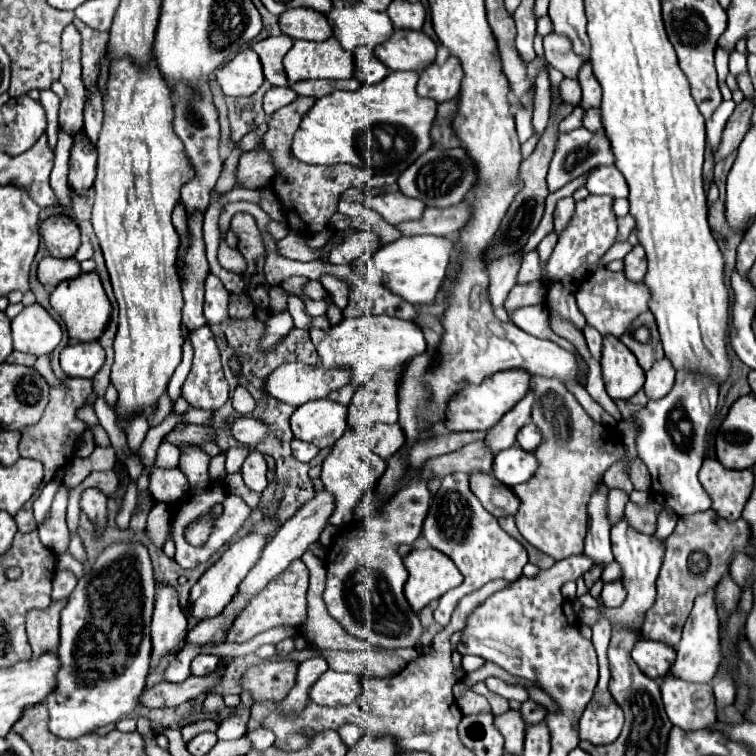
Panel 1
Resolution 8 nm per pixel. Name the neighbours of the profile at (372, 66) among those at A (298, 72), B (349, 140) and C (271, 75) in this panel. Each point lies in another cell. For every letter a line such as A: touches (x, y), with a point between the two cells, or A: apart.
A: touches (353, 64)
B: touches (377, 82)
C: apart

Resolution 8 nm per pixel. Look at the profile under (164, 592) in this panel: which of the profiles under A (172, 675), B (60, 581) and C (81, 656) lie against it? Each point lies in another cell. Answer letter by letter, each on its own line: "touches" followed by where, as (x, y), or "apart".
A: touches (178, 647)
B: apart
C: touches (150, 622)

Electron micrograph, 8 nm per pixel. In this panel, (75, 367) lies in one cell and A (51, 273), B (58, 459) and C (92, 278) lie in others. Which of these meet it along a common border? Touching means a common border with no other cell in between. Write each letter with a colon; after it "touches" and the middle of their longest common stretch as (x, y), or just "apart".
A: apart
B: touches (80, 377)
C: touches (84, 341)

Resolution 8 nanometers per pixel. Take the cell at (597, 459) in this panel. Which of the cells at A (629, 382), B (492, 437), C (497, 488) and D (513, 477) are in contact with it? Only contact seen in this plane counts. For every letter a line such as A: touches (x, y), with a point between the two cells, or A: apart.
A: apart
B: touches (532, 403)
C: touches (518, 500)
D: touches (532, 475)

